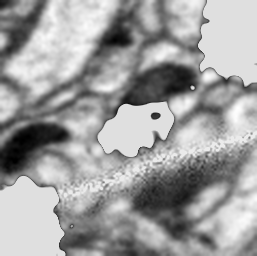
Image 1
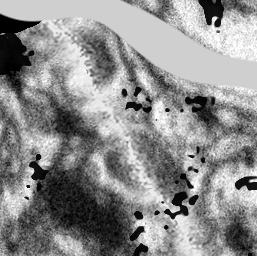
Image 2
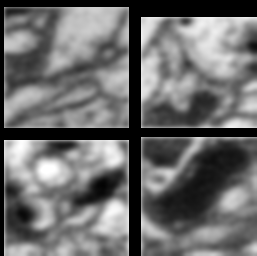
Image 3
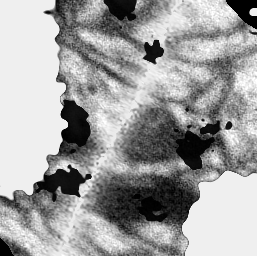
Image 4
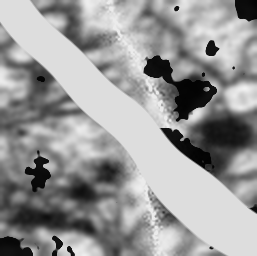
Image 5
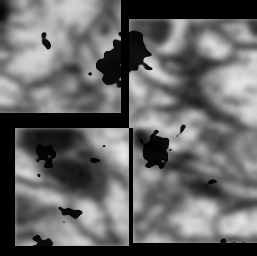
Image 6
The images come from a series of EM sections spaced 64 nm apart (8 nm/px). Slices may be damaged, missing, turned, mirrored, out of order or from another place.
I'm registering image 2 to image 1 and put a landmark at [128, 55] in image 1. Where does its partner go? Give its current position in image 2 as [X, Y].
[192, 131]

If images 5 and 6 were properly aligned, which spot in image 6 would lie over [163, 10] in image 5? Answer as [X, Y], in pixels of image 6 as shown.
[89, 10]

